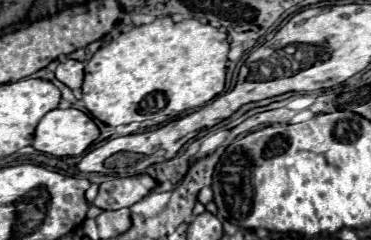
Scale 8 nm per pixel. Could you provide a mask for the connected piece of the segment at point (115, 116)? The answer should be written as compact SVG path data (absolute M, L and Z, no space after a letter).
M156 17L148 25L120 33L86 61L82 83L84 107L92 117L110 127L132 121L168 123L224 91L228 51L228 35L208 23Z

